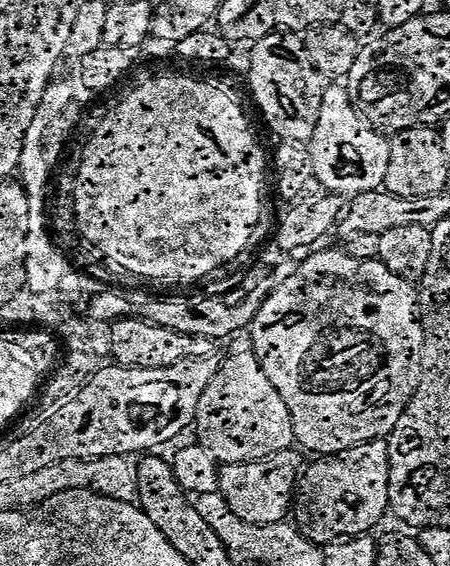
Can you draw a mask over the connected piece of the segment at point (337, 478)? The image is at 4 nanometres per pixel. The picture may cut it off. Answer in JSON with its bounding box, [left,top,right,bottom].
[295,439,390,546]

